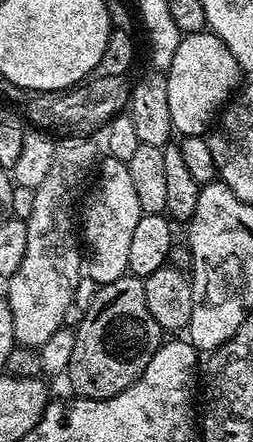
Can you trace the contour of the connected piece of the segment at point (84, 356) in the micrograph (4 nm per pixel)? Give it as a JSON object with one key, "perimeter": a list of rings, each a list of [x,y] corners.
{"perimeter":[[[131,274],[124,275],[109,284],[99,285],[95,289],[97,291],[92,296],[92,301],[88,304],[88,313],[80,320],[80,325],[75,325],[74,331],[74,354],[70,354],[70,366],[66,373],[66,380],[72,383],[72,388],[77,397],[85,400],[105,400],[106,398],[114,398],[118,394],[122,394],[122,390],[126,390],[137,378],[142,374],[142,370],[146,370],[146,366],[150,366],[150,358],[154,358],[154,354],[160,349],[162,343],[162,330],[158,326],[158,322],[154,322],[154,317],[150,314],[150,309],[146,307],[146,290],[144,289],[144,281],[139,276]]]}

